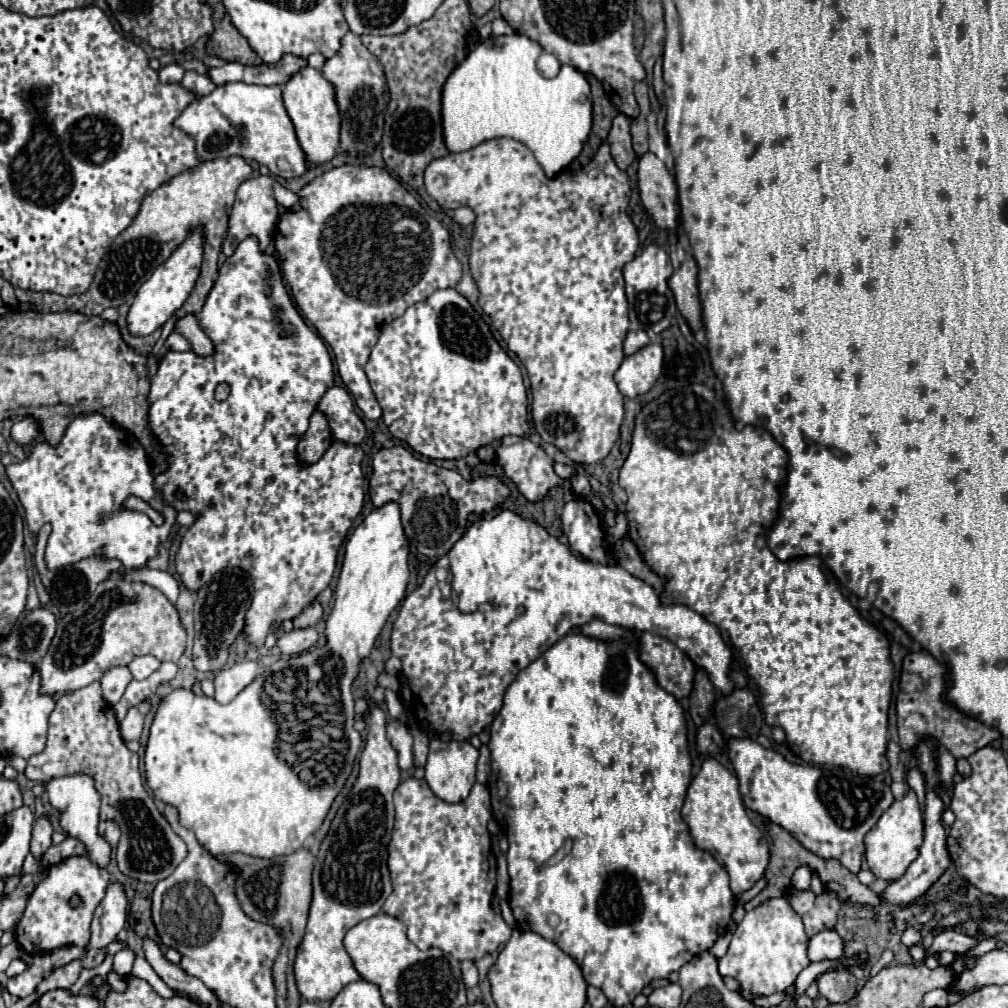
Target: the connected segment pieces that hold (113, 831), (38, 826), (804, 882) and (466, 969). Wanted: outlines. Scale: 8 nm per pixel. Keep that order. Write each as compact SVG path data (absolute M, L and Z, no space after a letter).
M102 821L100 823L100 835L104 835L104 839L108 839L110 847L116 847L118 839L120 839L120 829L112 821Z
M42 815L36 819L34 829L32 829L32 843L30 843L30 853L34 857L42 857L44 851L52 845L52 823L48 815Z
M800 865L796 871L794 871L794 875L792 875L792 885L796 887L796 889L808 889L810 887L810 875L812 875L812 871L810 871L810 867L808 865Z
M462 961L462 979L466 987L476 987L478 983L478 971L472 961Z

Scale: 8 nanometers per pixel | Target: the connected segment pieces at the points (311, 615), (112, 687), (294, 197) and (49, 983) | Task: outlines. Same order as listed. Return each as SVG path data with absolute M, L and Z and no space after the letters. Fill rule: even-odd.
M314 601L310 607L306 607L296 619L294 619L294 627L300 629L300 627L314 627L320 619L322 619L324 611L322 611L322 605L318 601Z
M112 667L104 673L104 677L100 679L102 685L102 695L106 699L108 705L114 705L120 701L120 697L124 695L126 685L132 681L132 673L128 671L128 667Z
M274 180L273 191L278 204L286 209L290 209L290 207L293 207L299 202L299 197L296 193L287 190L276 180Z
M74 959L74 961L70 961L68 965L54 969L54 971L37 986L36 992L38 996L41 997L46 991L58 989L58 987L70 989L70 987L74 985L74 981L78 979L80 971L82 971L82 959Z

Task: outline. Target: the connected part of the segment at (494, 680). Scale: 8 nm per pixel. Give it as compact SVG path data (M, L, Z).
M504 509L494 517L472 523L472 527L454 543L452 551L430 567L424 583L404 599L392 627L392 653L402 661L400 697L424 727L438 735L450 731L456 741L466 741L494 721L502 707L506 687L526 665L568 635L572 627L592 619L660 635L676 643L694 665L702 667L722 695L728 695L734 687L728 677L732 653L722 641L718 627L712 627L712 623L690 607L664 607L648 583L636 579L620 565L586 561L574 555L542 525Z

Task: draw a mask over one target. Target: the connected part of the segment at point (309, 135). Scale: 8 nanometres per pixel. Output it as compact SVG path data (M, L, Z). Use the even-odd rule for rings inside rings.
M306 67L298 71L284 87L282 87L282 99L284 107L294 123L294 131L298 137L298 143L304 151L306 163L310 169L320 167L336 155L338 149L338 133L340 133L340 115L338 105L334 99L332 85L322 77L322 73L314 67Z

